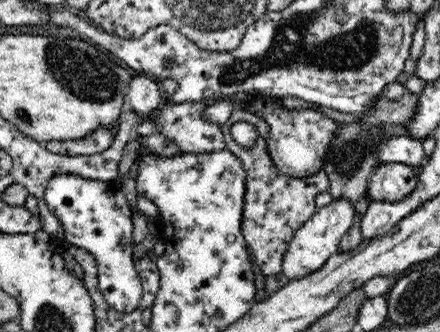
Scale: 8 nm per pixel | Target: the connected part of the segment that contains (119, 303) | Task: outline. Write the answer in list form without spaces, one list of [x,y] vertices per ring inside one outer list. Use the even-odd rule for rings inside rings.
[[[62,174],[54,176],[44,191],[43,201],[65,229],[65,244],[85,249],[97,262],[98,289],[108,305],[117,311],[131,313],[140,306],[143,286],[133,262],[133,216],[120,186],[114,183],[83,179]]]

